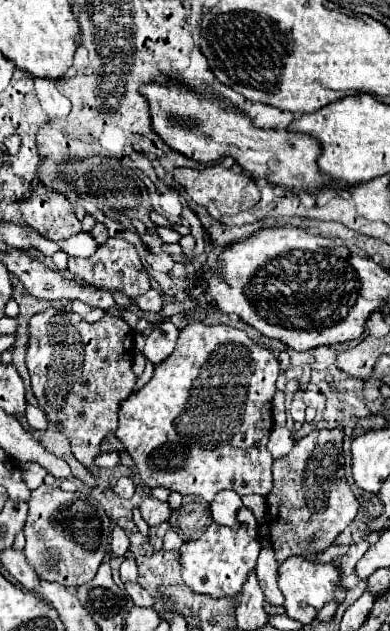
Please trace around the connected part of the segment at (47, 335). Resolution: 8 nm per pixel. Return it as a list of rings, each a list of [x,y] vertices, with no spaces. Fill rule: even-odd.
[[[47,309],[37,315],[33,315],[29,323],[29,345],[25,355],[25,365],[31,375],[33,393],[39,401],[39,407],[45,411],[47,419],[69,437],[71,449],[75,459],[87,467],[89,471],[95,471],[95,457],[99,455],[101,441],[117,431],[117,411],[119,403],[127,399],[137,383],[137,375],[131,371],[133,363],[133,343],[135,343],[135,331],[117,315],[105,313],[103,319],[97,323],[87,323],[71,309]]]

